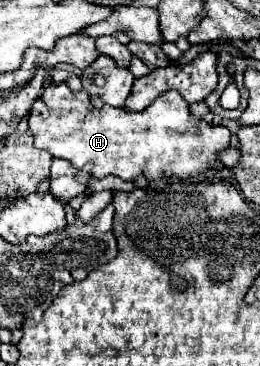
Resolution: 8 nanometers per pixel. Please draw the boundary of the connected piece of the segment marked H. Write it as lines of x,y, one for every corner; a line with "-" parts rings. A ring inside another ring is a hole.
66,83
44,89
30,111
28,131
34,135
36,147
50,151
52,157
66,159
78,169
92,163
90,175
94,179
106,175
120,179
136,179
138,175
146,175
146,179
190,179
204,173
210,165
216,165
216,153
230,143
230,131
192,117
178,91
162,93
146,111
128,113
126,109
108,105
96,109
84,89
70,91

